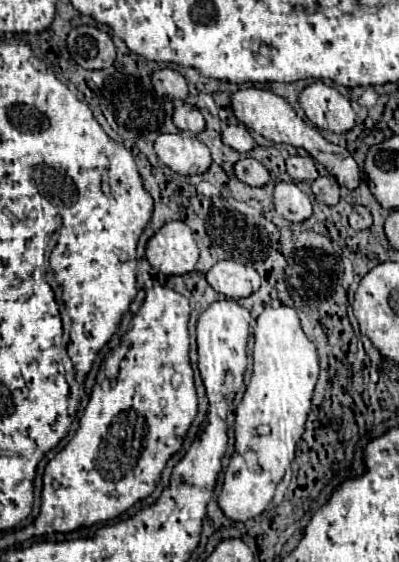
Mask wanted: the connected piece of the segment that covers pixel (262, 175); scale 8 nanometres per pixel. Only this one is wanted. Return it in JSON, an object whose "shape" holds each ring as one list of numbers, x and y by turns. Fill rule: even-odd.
{"shape":[[244,158,234,166,236,178,248,186,264,186,270,180,268,170,254,158]]}

